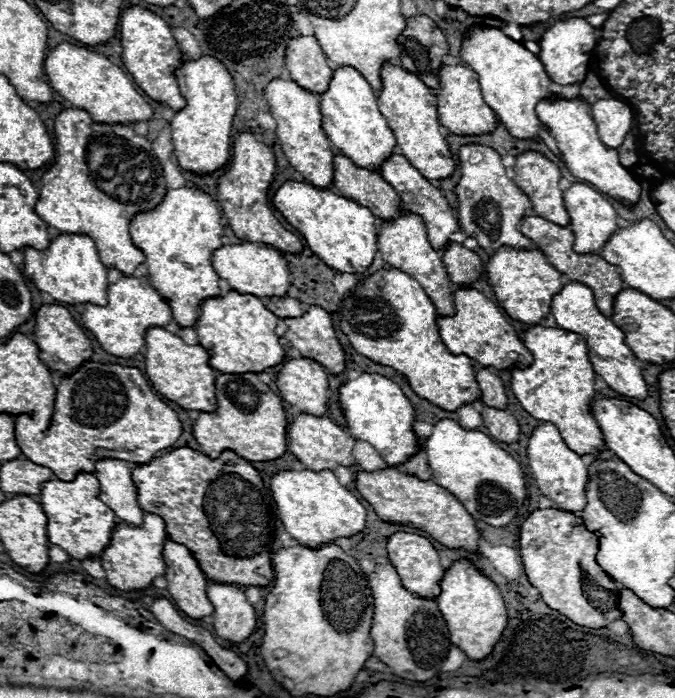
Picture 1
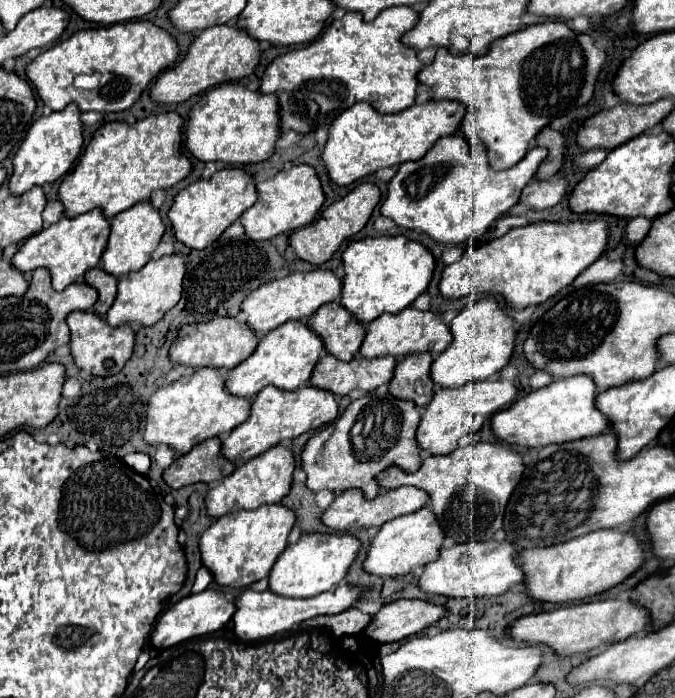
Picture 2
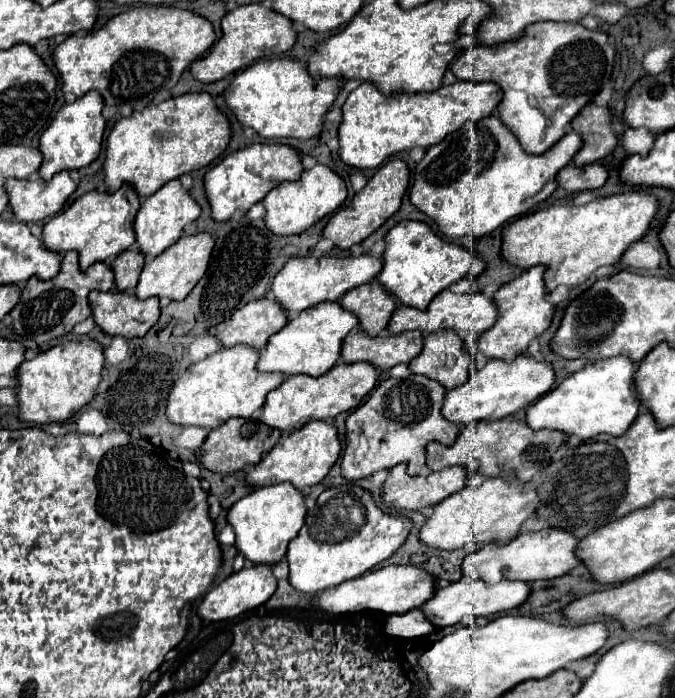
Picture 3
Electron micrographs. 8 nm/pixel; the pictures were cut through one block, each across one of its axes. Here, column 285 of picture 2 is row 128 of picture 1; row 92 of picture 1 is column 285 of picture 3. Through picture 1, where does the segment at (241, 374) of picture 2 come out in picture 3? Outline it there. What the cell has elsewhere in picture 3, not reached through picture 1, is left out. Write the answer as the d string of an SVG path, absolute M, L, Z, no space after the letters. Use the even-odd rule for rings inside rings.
M322 302L306 308L298 316L290 318L282 330L270 336L266 348L260 352L256 368L260 372L280 372L286 376L322 376L338 362L338 348L342 346L342 338L356 326L358 318L350 316L350 312L346 312L338 302Z

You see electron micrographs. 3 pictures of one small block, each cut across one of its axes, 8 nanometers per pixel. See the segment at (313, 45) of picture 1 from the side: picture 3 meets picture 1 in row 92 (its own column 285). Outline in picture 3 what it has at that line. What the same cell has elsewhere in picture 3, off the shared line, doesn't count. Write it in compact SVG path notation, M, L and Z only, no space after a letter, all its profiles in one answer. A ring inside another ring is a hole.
M262 298L242 306L232 314L232 318L220 322L216 328L210 328L208 334L212 334L224 348L246 344L260 350L266 346L272 332L278 332L278 328L286 322L288 318L282 316L282 308L268 298Z

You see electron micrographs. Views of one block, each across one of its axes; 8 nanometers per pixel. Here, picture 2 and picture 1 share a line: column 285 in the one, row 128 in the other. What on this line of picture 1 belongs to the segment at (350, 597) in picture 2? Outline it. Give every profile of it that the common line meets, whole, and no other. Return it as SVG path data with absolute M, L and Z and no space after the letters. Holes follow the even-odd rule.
M598 100L592 108L592 120L598 126L598 136L606 148L622 146L626 134L632 128L634 114L620 100Z

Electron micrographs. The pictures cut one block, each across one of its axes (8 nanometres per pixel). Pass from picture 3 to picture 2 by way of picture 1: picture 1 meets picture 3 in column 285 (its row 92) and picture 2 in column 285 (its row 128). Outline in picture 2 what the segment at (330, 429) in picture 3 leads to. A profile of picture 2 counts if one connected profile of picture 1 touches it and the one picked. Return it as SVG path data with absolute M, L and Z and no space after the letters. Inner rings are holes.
M274 446L264 454L252 458L250 462L238 464L230 476L226 476L224 480L220 480L208 490L204 498L206 516L220 518L224 514L232 514L238 510L254 510L262 504L280 502L290 490L292 472L294 472L294 458L290 448L284 448L284 446Z

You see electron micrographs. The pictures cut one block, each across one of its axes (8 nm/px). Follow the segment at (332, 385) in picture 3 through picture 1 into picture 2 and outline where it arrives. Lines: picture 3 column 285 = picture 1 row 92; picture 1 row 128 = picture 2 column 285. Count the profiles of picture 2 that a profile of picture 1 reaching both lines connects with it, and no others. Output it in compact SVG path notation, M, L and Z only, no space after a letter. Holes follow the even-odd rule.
M266 386L256 394L256 398L250 404L250 416L242 424L238 424L228 438L222 442L222 456L230 462L246 462L250 458L256 458L258 454L270 450L282 440L294 440L296 436L318 430L324 424L330 424L338 416L338 404L330 392L322 392L314 386L304 386L294 392L282 392L274 386Z

